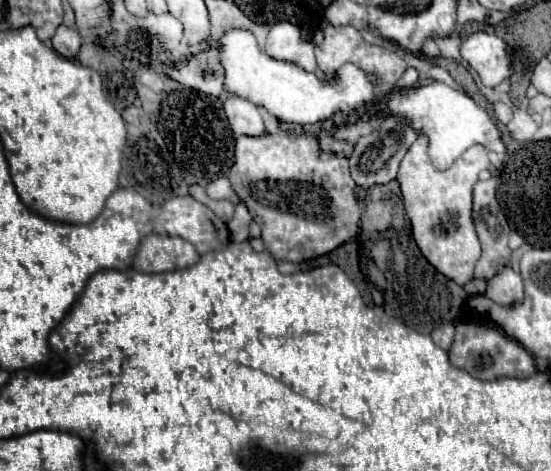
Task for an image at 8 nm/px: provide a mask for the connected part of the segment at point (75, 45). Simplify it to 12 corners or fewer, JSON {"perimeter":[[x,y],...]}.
{"perimeter":[[59,25],[51,43],[63,57],[75,59],[81,47],[77,29]]}

